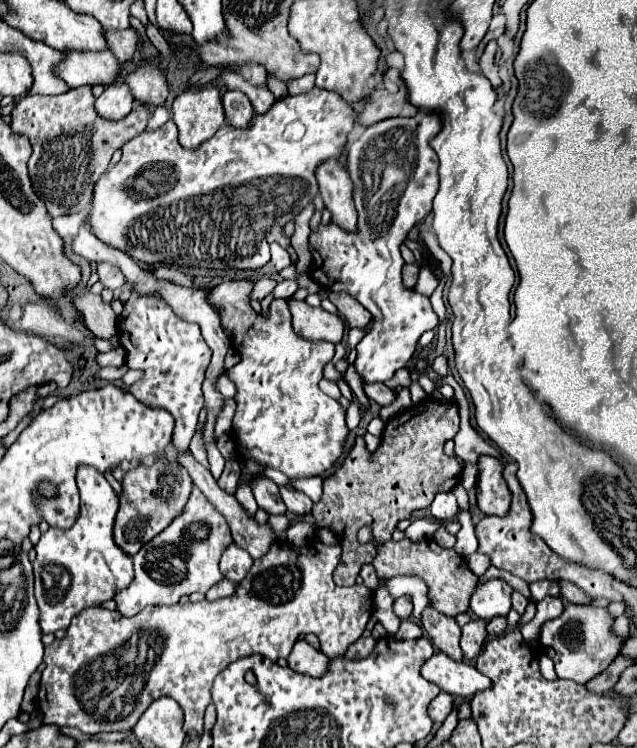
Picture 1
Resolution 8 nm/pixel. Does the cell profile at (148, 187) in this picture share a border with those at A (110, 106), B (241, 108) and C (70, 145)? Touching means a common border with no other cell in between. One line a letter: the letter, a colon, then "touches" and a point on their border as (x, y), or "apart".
A: apart
B: touches (240, 127)
C: touches (95, 185)

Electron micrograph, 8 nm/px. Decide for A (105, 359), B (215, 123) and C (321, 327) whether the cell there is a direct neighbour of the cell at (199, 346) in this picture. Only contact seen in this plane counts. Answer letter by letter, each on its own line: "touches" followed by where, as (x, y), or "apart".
A: touches (125, 353)
B: apart
C: apart

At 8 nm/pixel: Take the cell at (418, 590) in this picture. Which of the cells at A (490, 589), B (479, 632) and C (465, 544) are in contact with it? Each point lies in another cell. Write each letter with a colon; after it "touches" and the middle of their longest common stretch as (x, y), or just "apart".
A: apart
B: apart
C: apart

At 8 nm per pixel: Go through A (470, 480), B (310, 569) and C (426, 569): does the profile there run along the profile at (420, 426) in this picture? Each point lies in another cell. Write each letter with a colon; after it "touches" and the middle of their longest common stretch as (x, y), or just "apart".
A: touches (461, 473)
B: touches (336, 568)
C: touches (376, 548)

